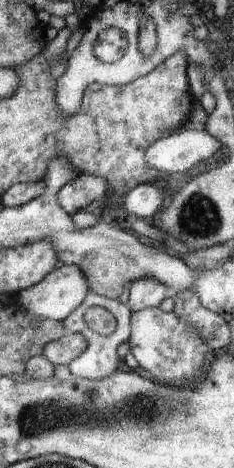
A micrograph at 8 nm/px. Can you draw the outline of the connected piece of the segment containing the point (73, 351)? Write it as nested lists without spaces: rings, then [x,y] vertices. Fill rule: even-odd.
[[[79,332],[65,333],[63,337],[45,346],[42,349],[42,356],[54,366],[68,365],[70,361],[73,361],[85,351],[87,344],[85,336]]]

